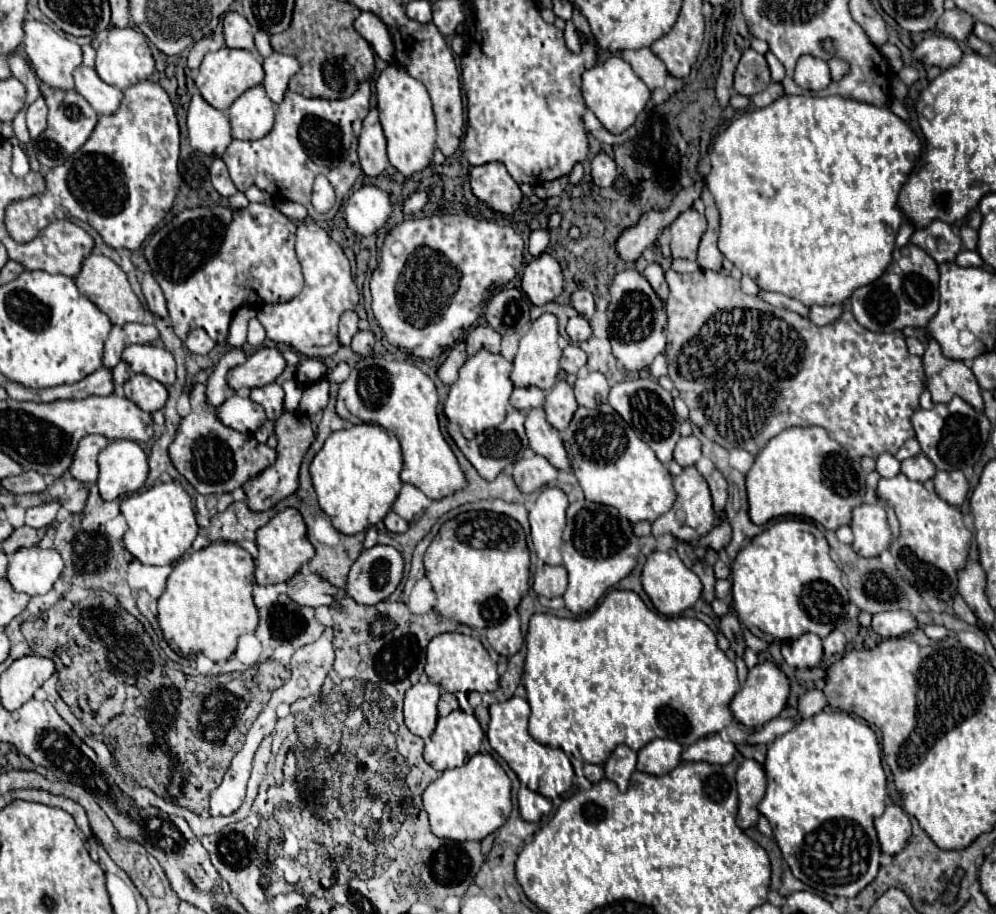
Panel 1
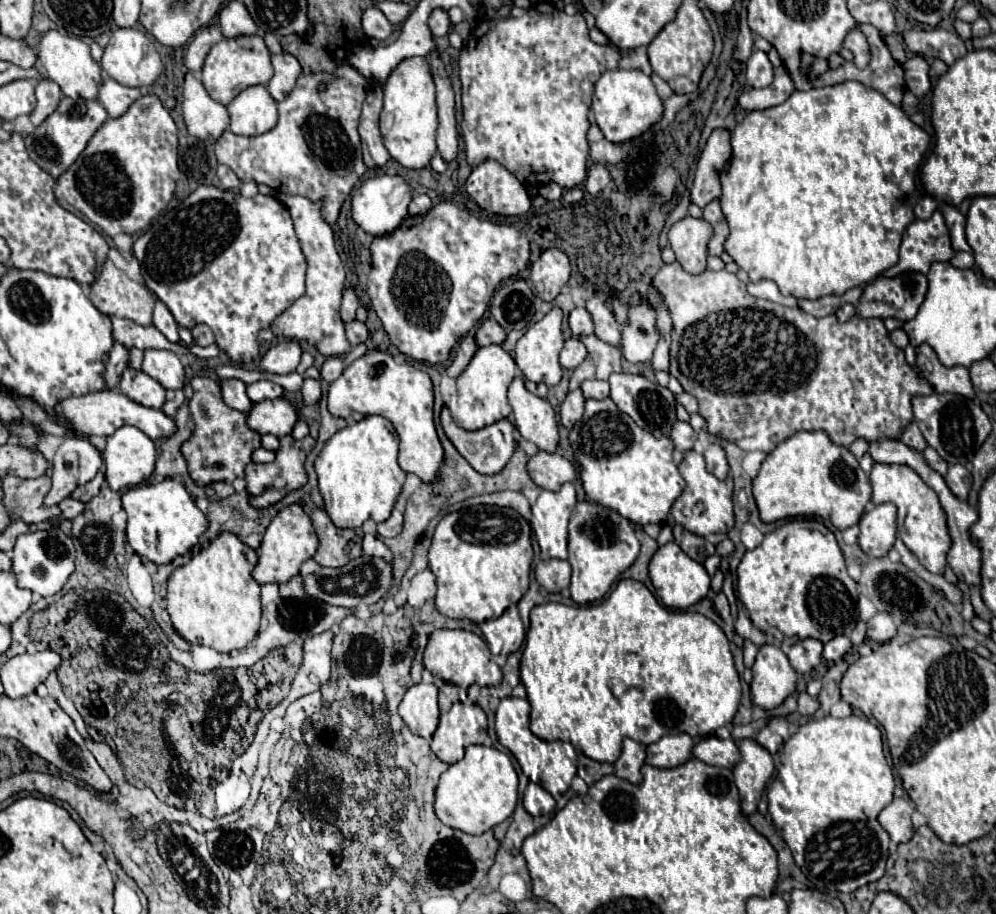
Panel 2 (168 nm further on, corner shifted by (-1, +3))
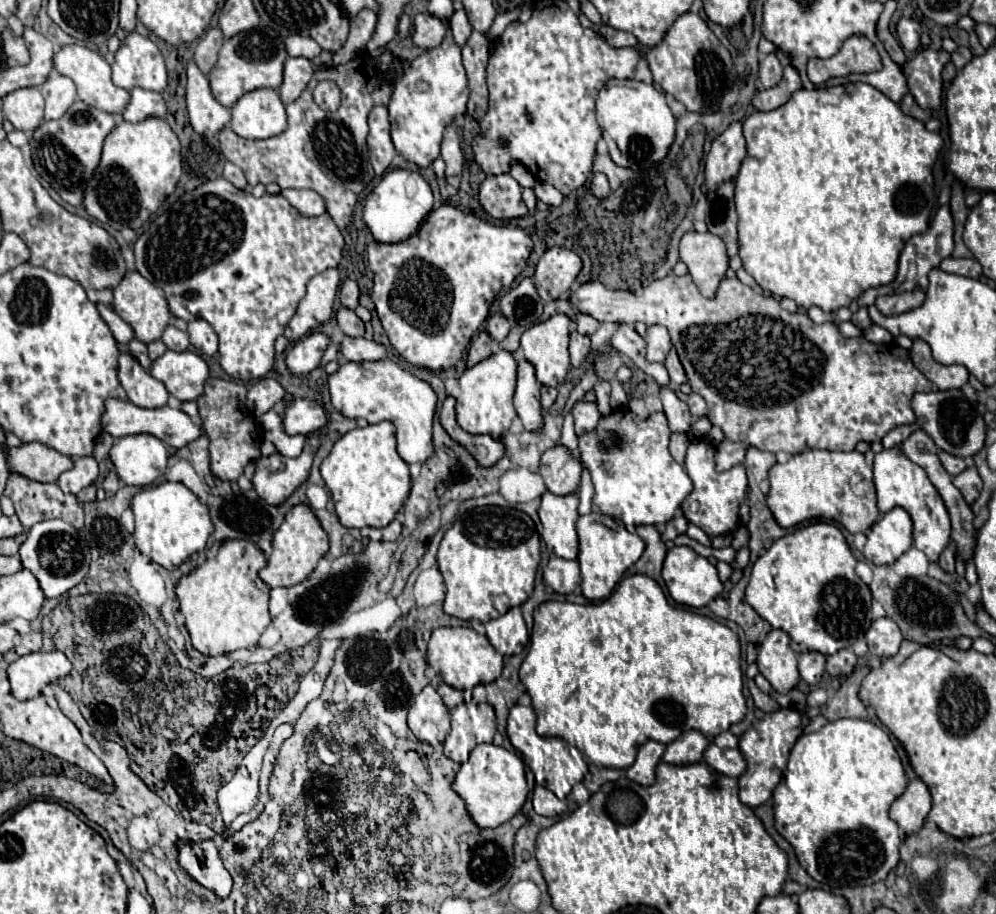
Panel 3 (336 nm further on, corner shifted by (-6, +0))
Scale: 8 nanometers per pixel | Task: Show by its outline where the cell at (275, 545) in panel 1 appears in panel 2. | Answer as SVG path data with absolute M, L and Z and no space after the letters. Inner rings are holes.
M289 505L281 509L271 525L267 527L263 541L261 541L261 551L259 551L259 563L253 569L253 579L257 583L287 583L291 577L299 575L299 567L303 561L311 559L319 547L317 533L311 525L311 519L303 511L301 505Z

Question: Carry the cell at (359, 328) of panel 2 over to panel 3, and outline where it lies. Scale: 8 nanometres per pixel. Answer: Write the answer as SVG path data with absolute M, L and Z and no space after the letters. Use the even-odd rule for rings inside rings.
M340 308L336 312L336 320L346 336L364 336L364 322L352 310Z

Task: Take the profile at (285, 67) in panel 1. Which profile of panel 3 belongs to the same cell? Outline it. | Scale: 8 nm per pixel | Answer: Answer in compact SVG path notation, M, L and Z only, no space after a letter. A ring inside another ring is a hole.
M288 58L284 64L284 82L280 86L280 100L284 104L294 102L310 82L314 70L306 58Z

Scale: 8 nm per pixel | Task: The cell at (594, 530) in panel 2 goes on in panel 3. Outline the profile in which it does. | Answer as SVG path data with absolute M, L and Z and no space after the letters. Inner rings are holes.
M586 514L580 516L576 522L576 532L580 540L578 562L582 570L582 594L588 600L604 600L612 594L624 572L642 556L646 544L638 534L630 534L626 526L606 514Z

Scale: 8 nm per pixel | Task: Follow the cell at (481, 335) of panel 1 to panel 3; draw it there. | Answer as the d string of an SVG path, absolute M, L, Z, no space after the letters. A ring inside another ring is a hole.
M494 314L494 316L490 316L488 322L486 322L486 330L488 330L488 334L490 334L494 340L502 342L502 340L508 336L508 332L510 332L510 324L508 324L508 320L506 320L502 314Z

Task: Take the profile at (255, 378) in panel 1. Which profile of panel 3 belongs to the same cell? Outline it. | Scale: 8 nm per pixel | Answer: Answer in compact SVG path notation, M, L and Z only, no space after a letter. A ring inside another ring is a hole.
M314 332L310 336L300 338L290 348L290 352L286 354L288 370L294 376L302 376L302 374L308 374L314 368L318 368L320 358L322 358L322 354L326 350L326 344L328 344L328 338L324 334L320 334L320 332Z

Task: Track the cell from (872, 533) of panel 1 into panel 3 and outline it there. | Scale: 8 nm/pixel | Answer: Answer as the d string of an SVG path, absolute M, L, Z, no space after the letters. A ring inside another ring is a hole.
M892 508L872 524L866 536L864 558L878 566L894 564L912 546L912 520L904 508Z

